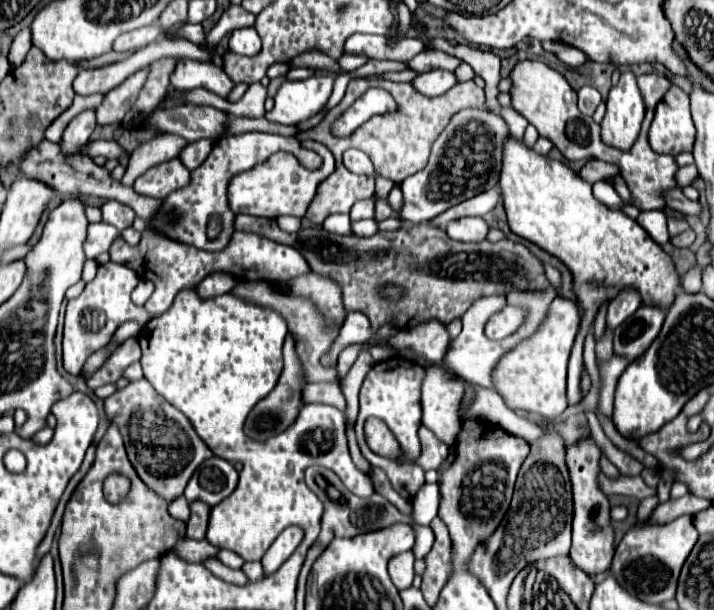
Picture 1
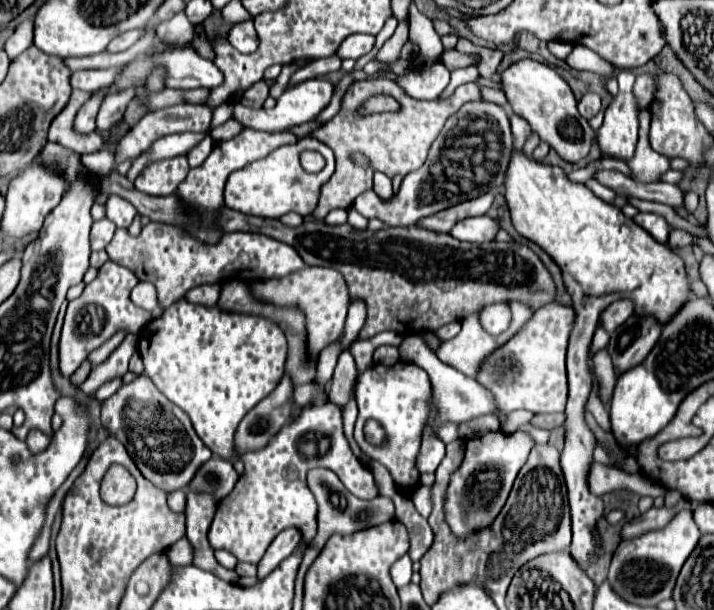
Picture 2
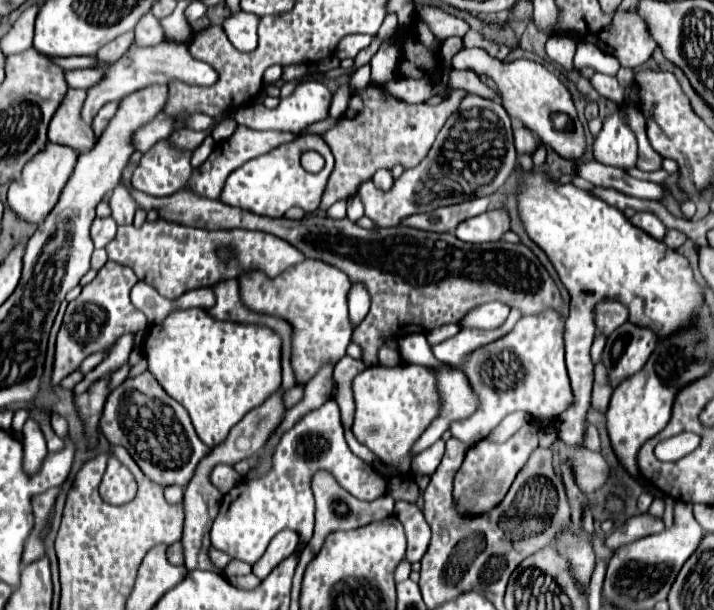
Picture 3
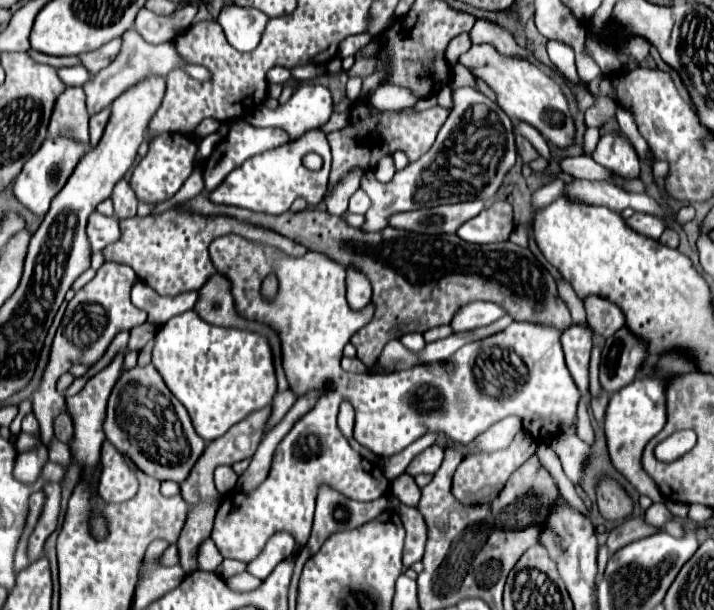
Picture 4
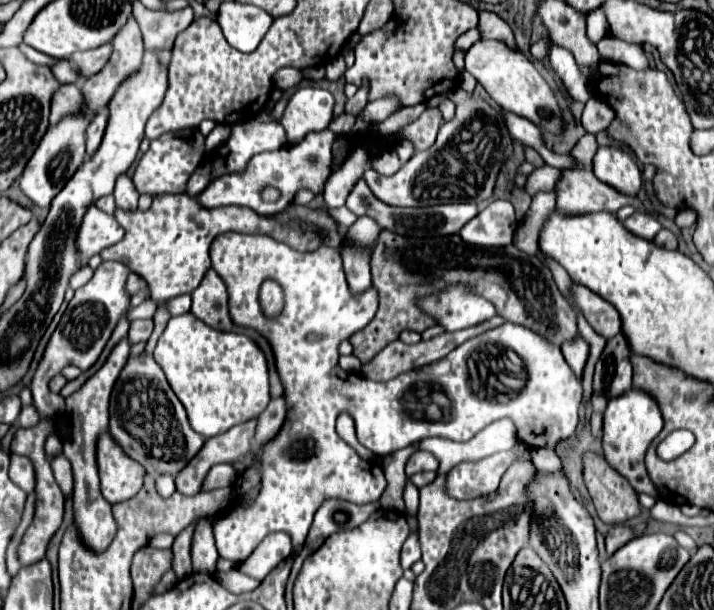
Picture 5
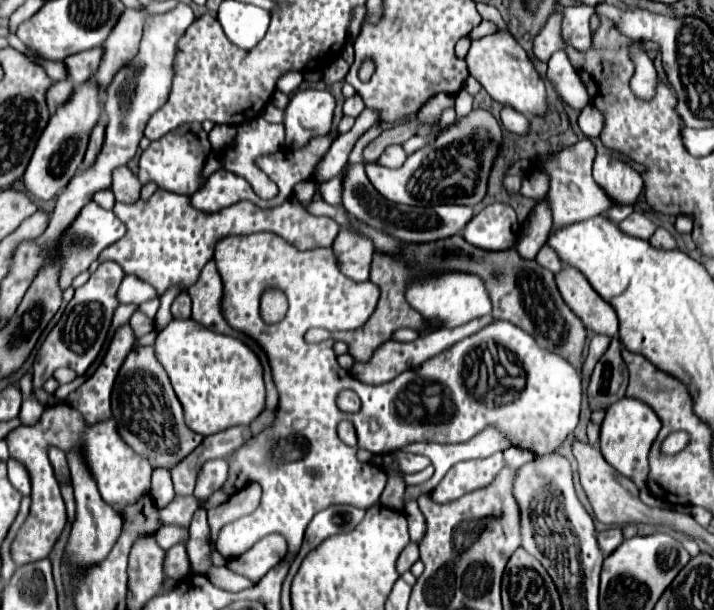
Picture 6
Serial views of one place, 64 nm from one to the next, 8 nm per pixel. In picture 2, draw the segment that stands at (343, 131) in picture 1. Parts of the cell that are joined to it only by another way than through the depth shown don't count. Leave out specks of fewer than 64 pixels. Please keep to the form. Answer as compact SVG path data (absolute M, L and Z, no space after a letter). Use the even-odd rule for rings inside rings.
M373 96L362 105L361 113L392 112L396 108L398 108L398 102L394 98L388 98L388 96Z

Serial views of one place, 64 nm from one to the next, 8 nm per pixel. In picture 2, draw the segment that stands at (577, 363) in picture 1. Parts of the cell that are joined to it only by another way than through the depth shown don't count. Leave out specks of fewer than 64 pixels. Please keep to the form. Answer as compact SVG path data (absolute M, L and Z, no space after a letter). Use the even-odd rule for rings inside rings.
M514 152L504 188L516 230L550 254L550 258L560 266L564 286L572 296L574 322L566 356L570 394L564 410L566 432L560 466L568 486L568 502L572 512L570 554L576 562L588 566L596 548L590 530L604 512L602 500L590 494L586 484L596 438L584 420L586 402L592 392L590 344L598 316L610 302L628 298L634 302L634 314L654 316L664 326L690 300L690 280L678 254L668 250L666 244L654 242L654 238L626 218L620 208L600 200L584 184L570 182L558 166L544 166L520 152Z

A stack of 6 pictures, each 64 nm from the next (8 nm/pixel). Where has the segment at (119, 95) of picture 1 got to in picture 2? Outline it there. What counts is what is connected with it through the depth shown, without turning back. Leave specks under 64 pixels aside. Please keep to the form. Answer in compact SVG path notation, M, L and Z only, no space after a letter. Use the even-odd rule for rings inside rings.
M124 90L118 94L106 96L106 100L102 102L100 112L96 116L96 128L102 132L102 130L108 130L110 126L114 126L118 120L122 120L126 106L132 98L134 98L134 90Z

